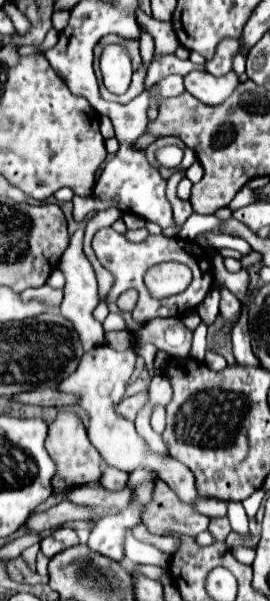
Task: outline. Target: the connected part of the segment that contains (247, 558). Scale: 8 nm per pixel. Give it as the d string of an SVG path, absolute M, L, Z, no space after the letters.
M244 544L234 546L230 552L232 552L242 564L252 564L252 560L254 560L254 550L252 550L250 546L244 546Z

